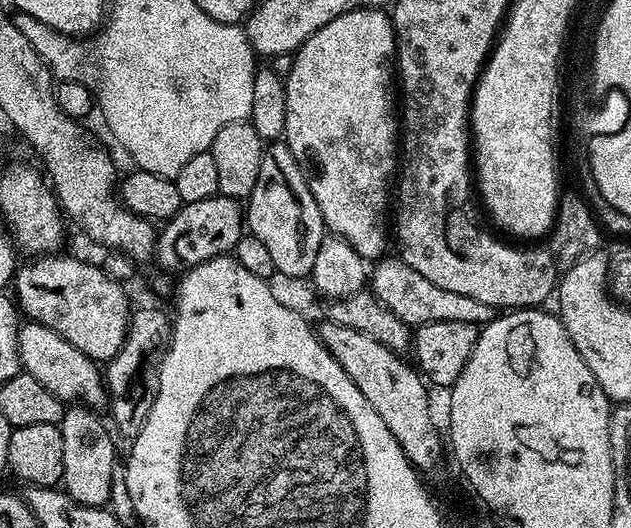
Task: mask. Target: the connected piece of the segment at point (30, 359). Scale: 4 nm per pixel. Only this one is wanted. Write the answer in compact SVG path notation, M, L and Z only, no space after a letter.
M28 322L21 327L18 346L23 371L38 378L38 382L42 382L42 386L46 386L50 394L65 402L83 402L93 410L105 407L106 385L101 365L86 354L82 354L82 350L70 346L66 338L62 338L46 326Z

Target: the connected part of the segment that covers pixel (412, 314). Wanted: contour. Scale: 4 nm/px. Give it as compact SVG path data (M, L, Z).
M384 258L371 269L370 291L380 299L380 305L390 314L398 317L403 324L419 326L430 322L470 322L483 326L494 319L494 310L486 306L486 302L478 302L462 294L453 294L450 290L442 290L442 286L434 286L427 278L422 278L418 270L410 270L403 260Z

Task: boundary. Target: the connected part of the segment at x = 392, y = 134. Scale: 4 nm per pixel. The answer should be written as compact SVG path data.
M355 8L349 12L338 14L334 22L326 22L322 30L318 30L293 55L290 72L284 76L286 90L286 130L282 140L287 144L290 154L294 154L296 165L304 171L306 182L310 186L310 194L314 194L314 202L318 202L318 210L322 210L325 229L333 236L340 236L366 262L376 262L385 255L384 247L390 244L390 228L384 225L384 211L388 208L388 183L393 183L394 173L398 168L398 100L392 97L394 92L394 57L396 55L396 32L392 28L391 15L384 8Z

